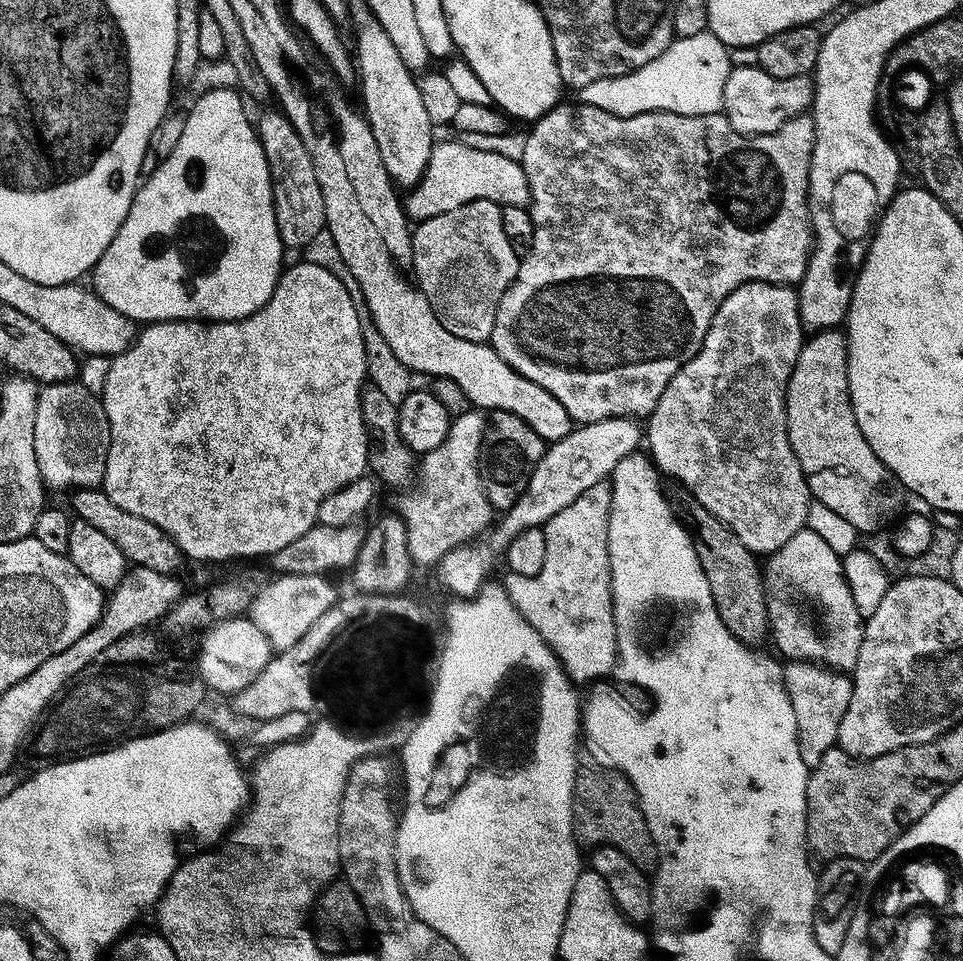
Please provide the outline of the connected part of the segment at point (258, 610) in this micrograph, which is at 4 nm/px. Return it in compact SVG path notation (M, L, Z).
M280 574L275 577L273 584L268 584L264 589L257 591L252 597L250 619L266 634L273 649L283 650L294 646L296 642L314 624L322 618L338 599L338 591L331 584L329 577L324 574L314 576L290 576Z

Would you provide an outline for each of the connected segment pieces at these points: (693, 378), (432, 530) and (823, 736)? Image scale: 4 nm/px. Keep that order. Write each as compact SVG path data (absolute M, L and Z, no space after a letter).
M756 280L753 284L738 286L738 290L731 292L718 306L698 354L694 354L694 358L690 358L690 362L682 365L678 374L670 378L662 398L658 398L658 406L654 406L654 410L646 417L646 448L648 444L647 451L650 453L652 463L667 479L669 476L669 481L680 484L695 500L702 502L702 506L706 506L706 510L710 510L714 518L718 518L726 527L734 530L742 546L757 554L763 552L771 554L786 546L786 542L790 542L794 534L805 528L808 508L814 501L808 490L808 478L804 476L802 466L790 446L790 434L786 426L786 390L805 339L806 329L800 322L800 298L795 287L786 284L768 284L765 280Z
M469 410L455 417L442 446L423 453L414 487L401 495L405 496L400 500L398 514L406 526L413 565L435 566L450 550L473 543L492 527L494 509L480 485L480 447L485 427L483 411Z
M792 662L784 670L784 688L788 691L790 706L794 706L798 754L802 754L802 762L809 770L814 769L822 762L826 750L837 747L838 726L842 726L842 714L850 706L852 677L816 662Z

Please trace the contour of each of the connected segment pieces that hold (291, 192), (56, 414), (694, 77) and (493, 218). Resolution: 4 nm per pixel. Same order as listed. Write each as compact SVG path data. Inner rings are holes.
M279 110L264 112L254 127L260 137L260 145L266 154L268 169L272 175L272 201L280 241L285 249L303 250L314 238L314 234L325 231L324 203L322 190L318 186L318 178L314 174L314 162L310 162L310 154L306 154L306 146L302 146L302 138L298 130Z
M67 380L43 385L36 401L38 415L34 418L34 454L45 485L49 489L67 490L101 487L112 441L103 399L76 380Z
M711 32L682 36L673 39L672 45L654 62L646 62L630 74L614 78L598 78L590 86L579 89L581 104L598 106L615 116L637 116L643 112L673 112L679 116L701 116L720 112L724 107L726 78L730 71L728 64L730 49Z
M475 200L421 219L412 232L412 270L438 322L466 342L491 341L496 307L514 282L521 257L502 230L501 205Z

